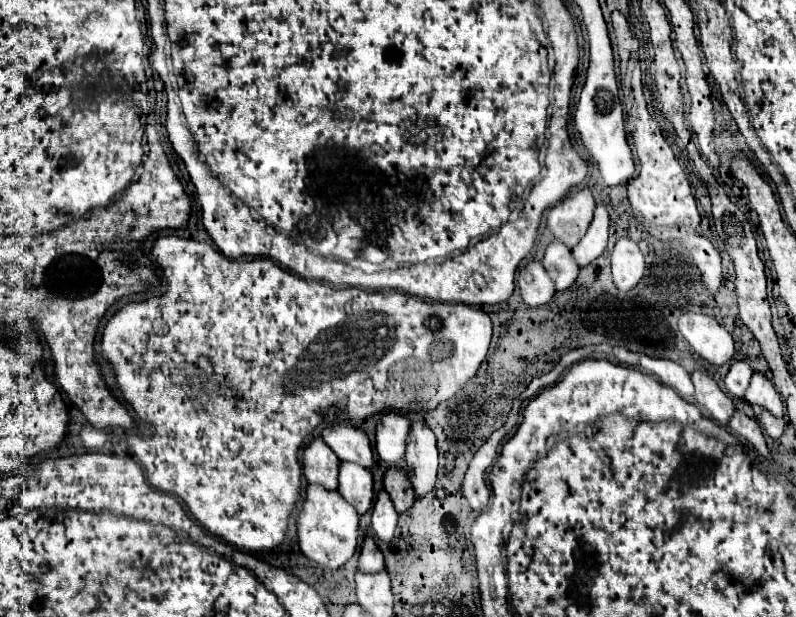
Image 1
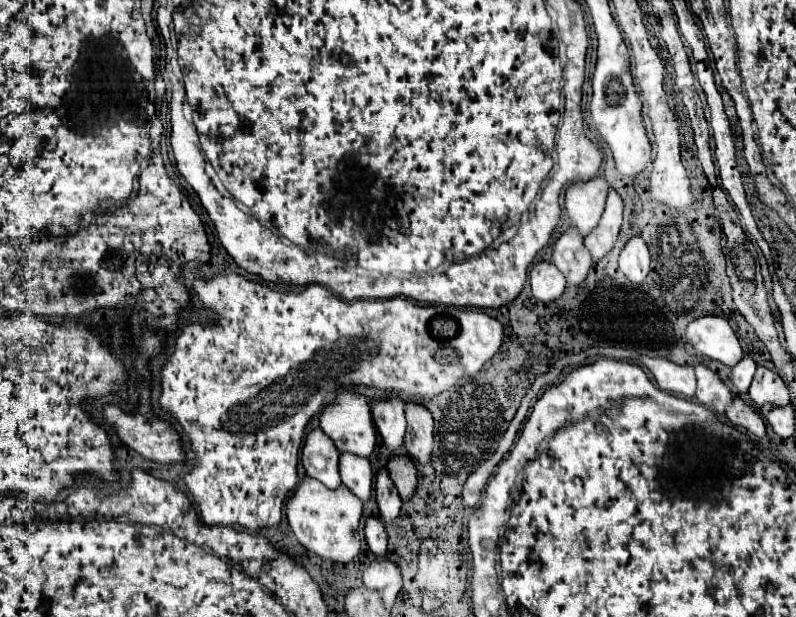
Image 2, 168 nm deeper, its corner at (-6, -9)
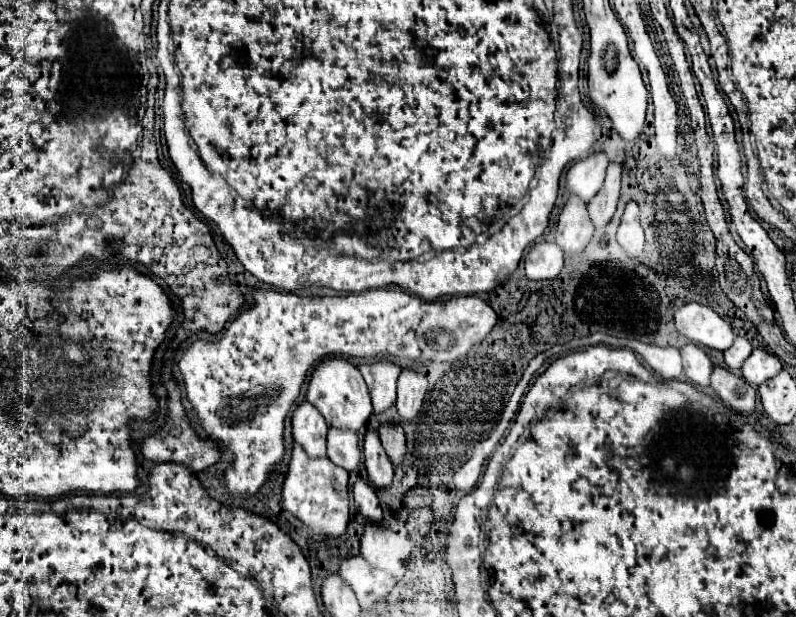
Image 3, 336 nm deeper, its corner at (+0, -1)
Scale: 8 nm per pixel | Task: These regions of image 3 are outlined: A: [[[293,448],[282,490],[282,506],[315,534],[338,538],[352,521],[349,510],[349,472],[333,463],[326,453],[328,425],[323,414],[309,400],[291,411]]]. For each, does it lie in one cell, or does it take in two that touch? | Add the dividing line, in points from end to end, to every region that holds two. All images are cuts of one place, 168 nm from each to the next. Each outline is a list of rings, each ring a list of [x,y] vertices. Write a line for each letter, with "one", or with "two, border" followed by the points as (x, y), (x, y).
A: two, border (295, 442), (310, 456), (325, 456)

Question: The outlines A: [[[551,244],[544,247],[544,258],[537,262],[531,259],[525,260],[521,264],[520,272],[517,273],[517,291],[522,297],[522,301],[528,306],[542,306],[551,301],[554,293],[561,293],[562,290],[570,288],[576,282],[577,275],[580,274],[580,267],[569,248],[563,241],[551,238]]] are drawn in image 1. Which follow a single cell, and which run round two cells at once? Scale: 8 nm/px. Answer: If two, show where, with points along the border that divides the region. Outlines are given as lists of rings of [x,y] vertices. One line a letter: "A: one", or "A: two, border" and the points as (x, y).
A: two, border (542, 261), (542, 266), (548, 273), (557, 291)

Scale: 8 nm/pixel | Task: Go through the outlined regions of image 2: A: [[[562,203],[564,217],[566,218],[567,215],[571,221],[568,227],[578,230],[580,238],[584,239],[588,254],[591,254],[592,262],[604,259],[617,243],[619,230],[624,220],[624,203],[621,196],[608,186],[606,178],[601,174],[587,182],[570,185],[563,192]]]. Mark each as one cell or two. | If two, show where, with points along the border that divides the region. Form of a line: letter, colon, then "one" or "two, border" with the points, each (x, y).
A: two, border (610, 188), (607, 191), (598, 223), (585, 239)

